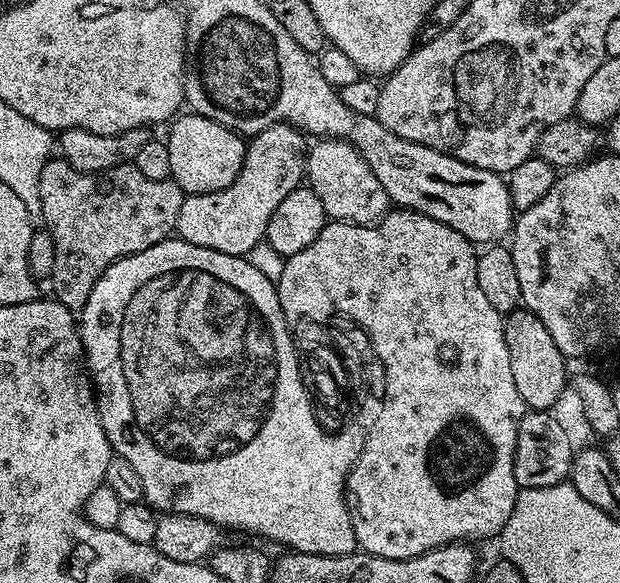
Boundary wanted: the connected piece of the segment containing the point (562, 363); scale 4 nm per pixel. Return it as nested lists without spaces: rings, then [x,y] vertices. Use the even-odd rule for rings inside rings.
[[[519,309],[509,312],[504,322],[508,358],[512,361],[512,377],[516,381],[516,389],[520,392],[520,397],[526,402],[529,410],[549,411],[562,391],[568,387],[567,356],[563,355],[560,349],[556,349],[556,341],[552,341],[552,333],[548,333],[544,321],[540,321],[536,313]]]

